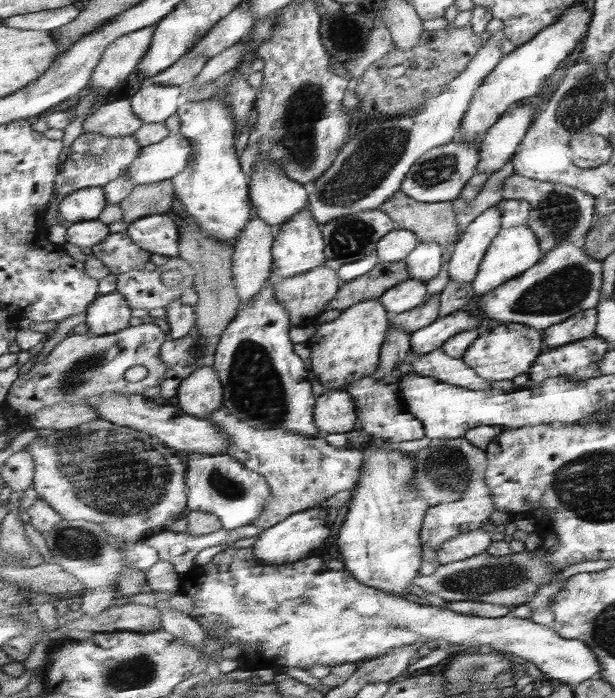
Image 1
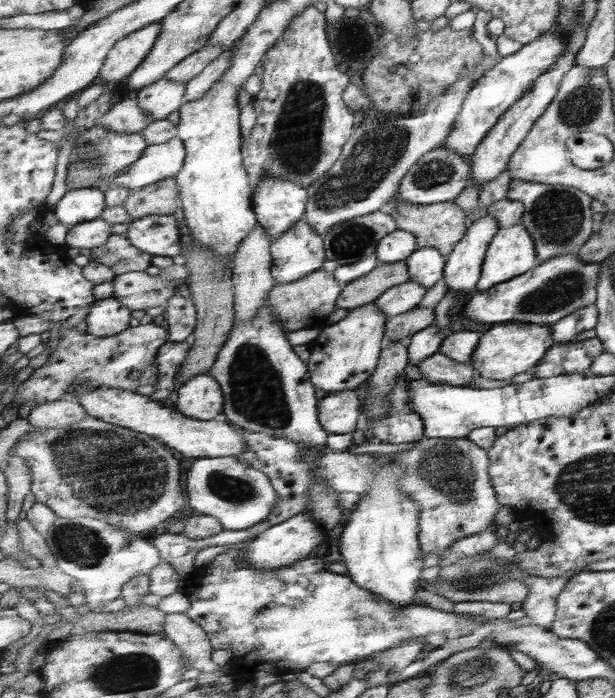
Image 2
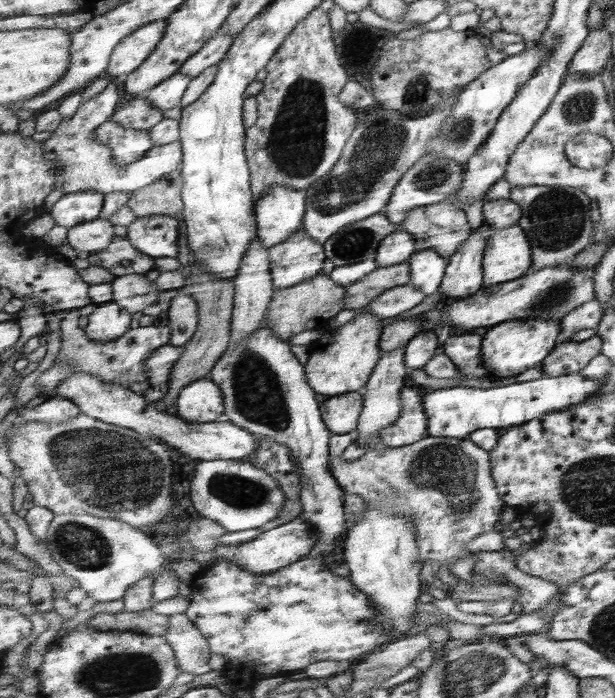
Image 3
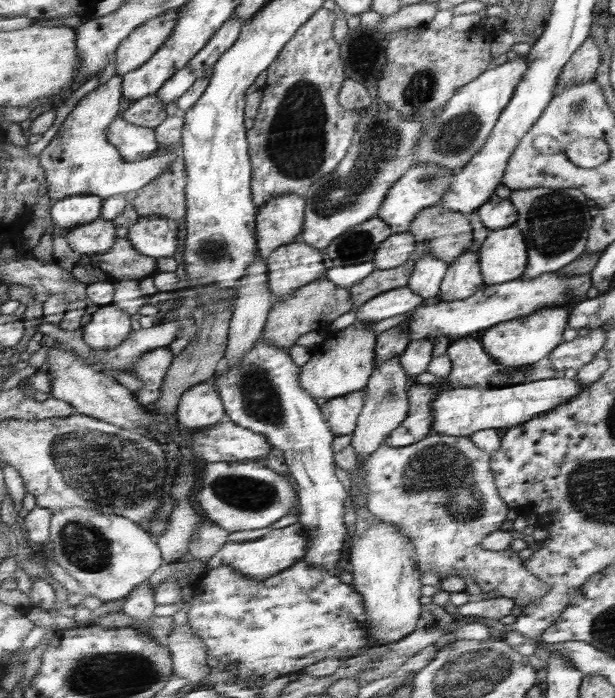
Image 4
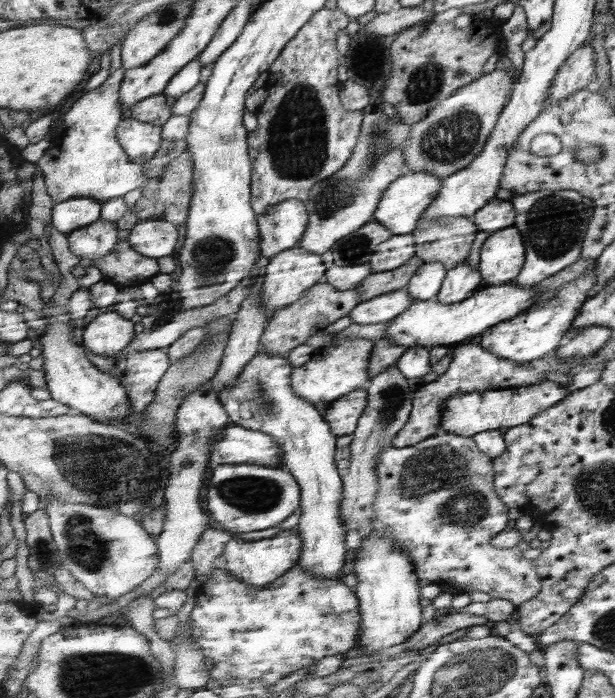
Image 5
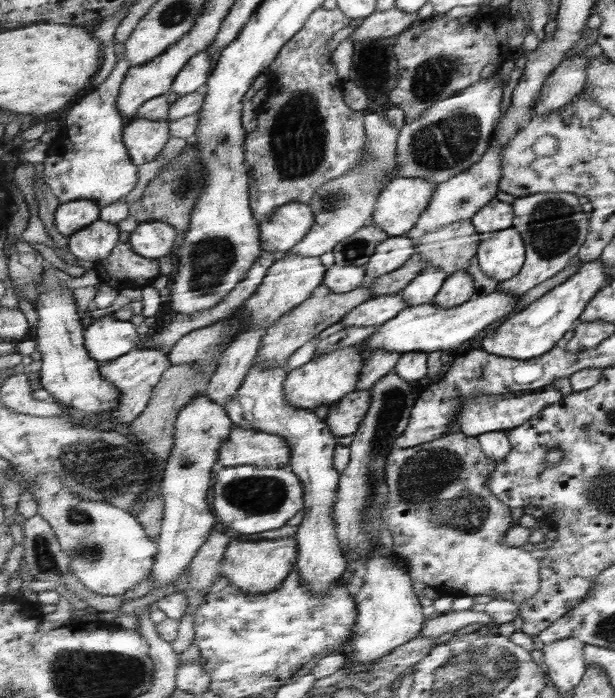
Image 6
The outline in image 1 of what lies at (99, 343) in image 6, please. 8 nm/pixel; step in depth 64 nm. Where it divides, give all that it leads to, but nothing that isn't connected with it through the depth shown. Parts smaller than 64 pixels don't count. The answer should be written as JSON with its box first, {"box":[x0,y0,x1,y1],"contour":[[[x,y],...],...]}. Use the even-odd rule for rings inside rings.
{"box":[86,289,131,335],"contour":[[[115,289],[111,294],[99,294],[86,312],[86,324],[95,335],[109,335],[131,326],[131,304]]]}

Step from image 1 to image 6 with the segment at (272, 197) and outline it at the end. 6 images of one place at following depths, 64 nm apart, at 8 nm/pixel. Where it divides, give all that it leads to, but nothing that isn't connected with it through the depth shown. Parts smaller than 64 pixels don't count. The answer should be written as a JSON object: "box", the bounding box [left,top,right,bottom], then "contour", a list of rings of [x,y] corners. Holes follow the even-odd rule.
{"box":[260,202,315,254],"contour":[[[289,202],[279,206],[271,218],[260,221],[263,251],[287,254],[311,232],[315,213],[310,204]]]}

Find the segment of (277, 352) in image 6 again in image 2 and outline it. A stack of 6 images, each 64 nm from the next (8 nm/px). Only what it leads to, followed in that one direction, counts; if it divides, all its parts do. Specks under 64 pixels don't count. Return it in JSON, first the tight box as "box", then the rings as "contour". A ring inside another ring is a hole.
{"box":[269,269,345,333],"contour":[[[321,269],[300,278],[297,282],[276,283],[270,292],[269,304],[275,308],[275,314],[279,314],[279,318],[283,320],[287,333],[305,330],[311,328],[318,318],[326,319],[337,310],[344,287],[345,285],[335,278],[334,272]]]}

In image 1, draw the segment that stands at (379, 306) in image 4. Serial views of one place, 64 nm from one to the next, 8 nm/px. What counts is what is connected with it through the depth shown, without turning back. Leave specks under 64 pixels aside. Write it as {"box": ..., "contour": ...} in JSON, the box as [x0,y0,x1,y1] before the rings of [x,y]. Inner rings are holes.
{"box":[380,279,429,315],"contour":[[[407,279],[405,282],[390,288],[380,301],[391,315],[401,314],[421,306],[429,294],[428,282],[419,279]]]}

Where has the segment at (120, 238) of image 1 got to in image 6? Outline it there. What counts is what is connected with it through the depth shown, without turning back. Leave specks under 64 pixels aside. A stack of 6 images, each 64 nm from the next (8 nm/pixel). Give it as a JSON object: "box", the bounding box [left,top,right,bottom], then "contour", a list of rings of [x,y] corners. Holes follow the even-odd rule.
{"box":[93,242,161,290],"contour":[[[119,242],[110,258],[97,261],[93,268],[98,271],[101,281],[116,290],[149,286],[161,276],[157,259],[139,255],[129,242]]]}

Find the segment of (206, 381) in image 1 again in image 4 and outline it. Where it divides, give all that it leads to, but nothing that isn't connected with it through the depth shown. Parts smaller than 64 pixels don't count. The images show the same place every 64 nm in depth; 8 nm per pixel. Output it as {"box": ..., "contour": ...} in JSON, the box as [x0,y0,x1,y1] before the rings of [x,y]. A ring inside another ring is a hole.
{"box":[176,381,229,432],"contour":[[[213,381],[193,386],[183,394],[176,420],[190,432],[205,430],[229,420],[222,395]]]}

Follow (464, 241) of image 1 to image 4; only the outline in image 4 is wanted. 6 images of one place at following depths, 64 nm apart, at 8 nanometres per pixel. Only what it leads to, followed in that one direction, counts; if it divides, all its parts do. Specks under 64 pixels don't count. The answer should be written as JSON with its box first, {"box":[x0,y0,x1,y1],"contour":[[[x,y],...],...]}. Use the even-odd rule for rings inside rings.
{"box":[438,250,484,302],"contour":[[[469,250],[449,265],[438,299],[445,302],[467,300],[484,286],[480,250],[476,253]]]}

